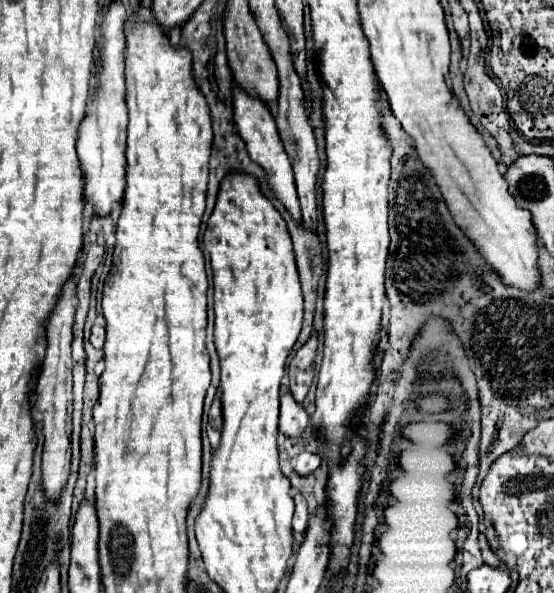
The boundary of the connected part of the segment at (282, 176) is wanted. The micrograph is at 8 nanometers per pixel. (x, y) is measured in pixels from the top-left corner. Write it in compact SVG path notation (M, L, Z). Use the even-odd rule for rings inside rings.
M235 85L235 125L239 129L239 135L247 143L249 157L267 171L269 185L275 191L277 199L291 211L295 221L301 221L291 161L289 161L289 155L285 153L283 141L279 139L277 125L273 121L273 113L271 113L271 109L267 105L263 105L263 101L259 101L259 97L251 97L249 93L243 93L243 89L239 89L239 85Z

